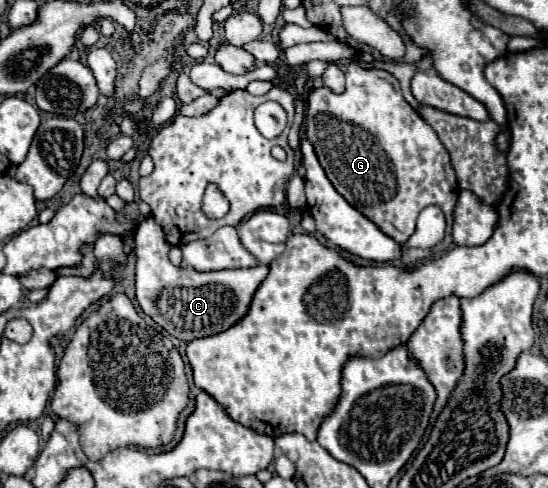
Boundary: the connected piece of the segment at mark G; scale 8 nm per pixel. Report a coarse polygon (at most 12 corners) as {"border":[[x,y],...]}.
{"border":[[383,69],[307,99],[333,187],[397,243],[429,205],[447,219],[455,169]]}

